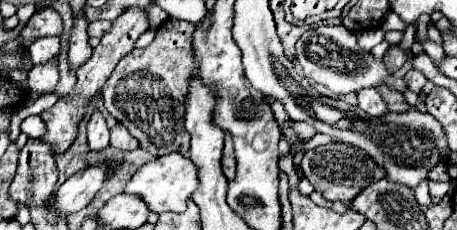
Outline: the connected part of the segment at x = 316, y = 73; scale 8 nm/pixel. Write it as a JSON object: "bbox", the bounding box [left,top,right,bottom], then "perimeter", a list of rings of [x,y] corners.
{"bbox":[296,26,413,96],"perimeter":[[[344,26],[310,28],[296,42],[296,62],[302,66],[304,76],[308,80],[316,82],[316,84],[322,84],[322,86],[330,88],[334,94],[340,94],[340,96],[362,90],[364,86],[374,86],[376,88],[380,82],[388,82],[388,86],[404,92],[406,82],[402,80],[402,76],[412,69],[413,56],[411,53],[404,66],[402,66],[402,70],[398,70],[390,76],[382,62],[376,62],[370,52],[360,50],[360,46],[356,44],[356,36]]]}

